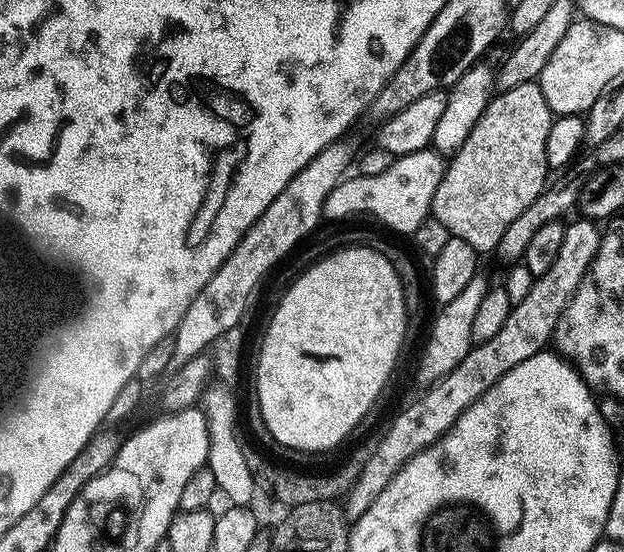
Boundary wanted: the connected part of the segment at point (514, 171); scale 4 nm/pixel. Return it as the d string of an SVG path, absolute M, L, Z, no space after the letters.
M540 81L519 84L508 92L494 93L488 99L485 110L471 128L467 140L448 159L445 175L439 180L439 188L435 188L431 214L439 220L439 224L443 224L443 228L447 228L450 236L467 240L467 244L479 252L496 251L507 224L511 224L519 212L531 205L531 200L545 191L545 177L551 174L547 164L547 132L551 132L554 117L553 109L541 91Z

